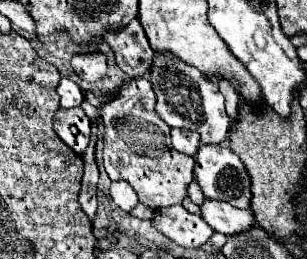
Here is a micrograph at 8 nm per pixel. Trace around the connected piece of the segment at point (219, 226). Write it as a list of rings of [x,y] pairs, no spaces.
[[[205,200],[201,206],[201,216],[215,232],[225,236],[245,232],[257,224],[251,210],[237,210],[219,200]]]

